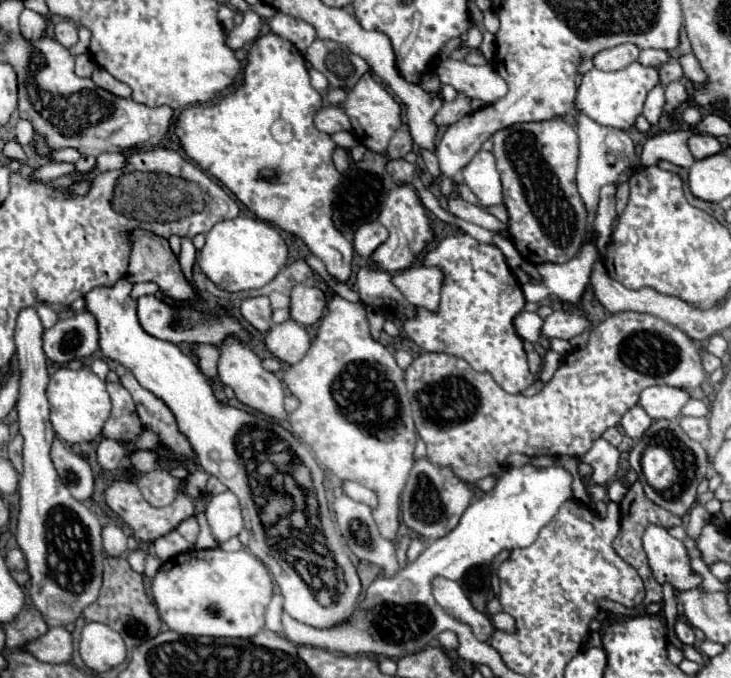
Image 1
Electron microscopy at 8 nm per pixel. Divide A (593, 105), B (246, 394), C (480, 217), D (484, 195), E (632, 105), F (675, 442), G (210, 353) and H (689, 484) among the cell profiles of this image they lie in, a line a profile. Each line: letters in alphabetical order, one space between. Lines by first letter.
A E
B
C
D
F H
G

